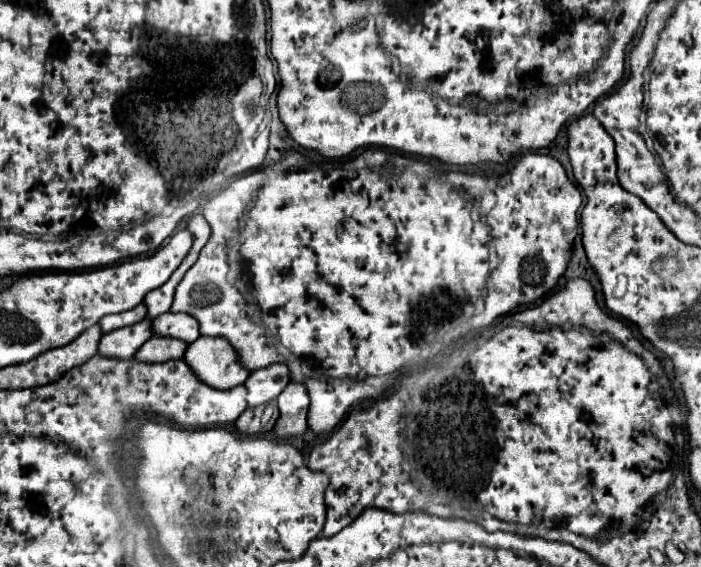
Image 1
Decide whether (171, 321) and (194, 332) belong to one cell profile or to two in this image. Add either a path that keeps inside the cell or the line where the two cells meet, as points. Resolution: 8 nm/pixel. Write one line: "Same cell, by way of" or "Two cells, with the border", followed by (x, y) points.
Same cell, by way of (184, 328)

